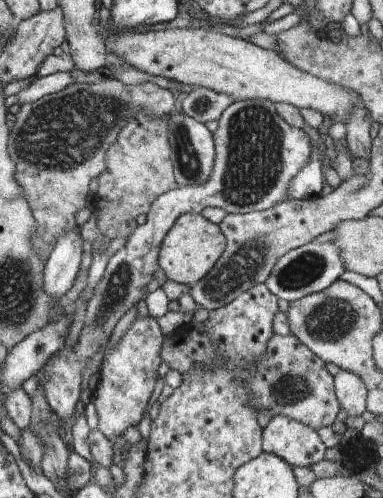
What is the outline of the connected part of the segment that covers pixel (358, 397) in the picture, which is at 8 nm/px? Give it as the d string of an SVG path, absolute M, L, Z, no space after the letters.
M340 370L335 380L336 396L348 418L360 416L366 408L366 387L361 376L356 373Z

